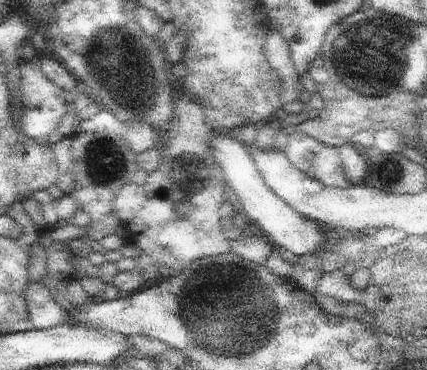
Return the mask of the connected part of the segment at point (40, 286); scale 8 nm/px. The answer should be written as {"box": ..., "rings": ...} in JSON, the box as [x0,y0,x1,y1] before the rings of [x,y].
{"box":[26,282,71,330],"rings":[[[28,282],[26,305],[32,326],[43,330],[71,323],[71,315],[54,298],[42,282]]]}

